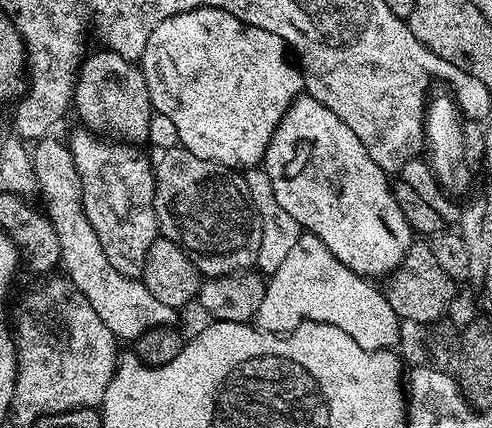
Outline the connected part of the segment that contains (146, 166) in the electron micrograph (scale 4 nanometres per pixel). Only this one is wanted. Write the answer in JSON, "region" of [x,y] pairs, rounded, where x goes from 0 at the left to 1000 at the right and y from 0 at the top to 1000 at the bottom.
{"region":[[[161,301],[134,325],[138,353],[150,367],[150,395],[159,395],[159,423],[167,423],[167,479],[199,563],[207,563],[207,591],[224,600],[224,619],[250,643],[283,645],[293,629],[293,605],[305,572],[321,554],[313,451],[317,449],[317,402],[311,374],[299,371],[276,339],[246,339],[220,320],[197,320],[177,301]]]}

